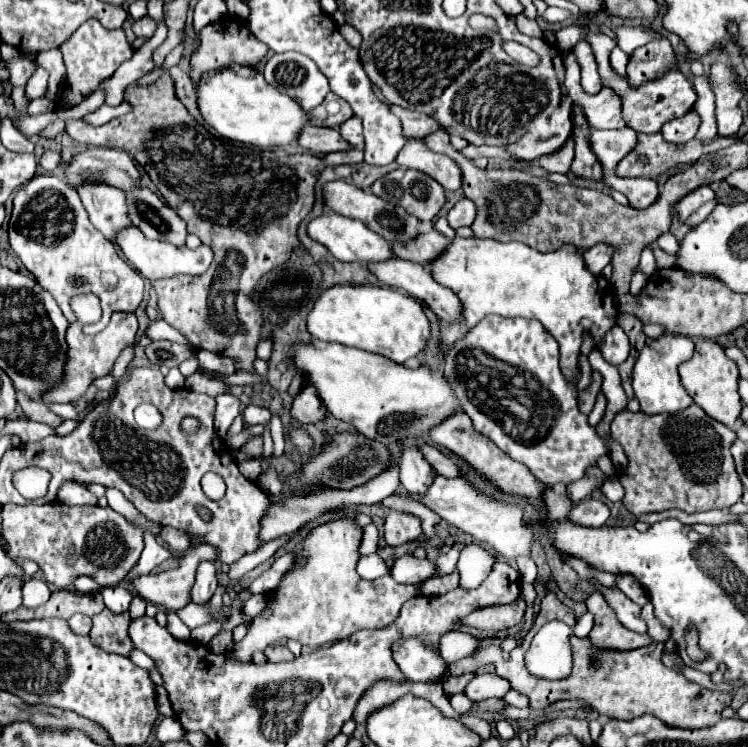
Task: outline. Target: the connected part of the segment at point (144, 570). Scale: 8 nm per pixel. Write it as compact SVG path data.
M144 532L144 552L136 564L136 568L132 568L132 572L128 574L128 578L136 578L142 574L150 574L154 570L154 566L158 566L160 562L164 562L166 558L170 558L170 552L164 550L160 544L156 544L156 540Z

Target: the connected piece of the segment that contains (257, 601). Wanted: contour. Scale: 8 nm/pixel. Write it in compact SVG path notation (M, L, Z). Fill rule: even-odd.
M252 596L250 600L246 600L246 614L250 616L258 616L264 610L264 600L268 600L266 596Z

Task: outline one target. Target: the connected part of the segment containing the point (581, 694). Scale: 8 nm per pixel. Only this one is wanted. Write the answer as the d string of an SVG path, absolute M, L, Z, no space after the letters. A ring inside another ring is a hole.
M534 626L526 636L522 646L514 648L510 652L510 658L504 660L500 646L488 646L480 648L472 656L466 656L455 663L450 664L451 676L460 676L466 673L476 673L479 667L485 664L496 666L496 674L506 678L510 686L526 694L530 698L532 708L544 708L556 700L564 698L582 698L586 702L588 710L596 710L598 714L604 714L608 718L636 718L644 714L652 714L660 718L662 722L678 728L704 728L710 724L716 724L720 720L722 708L726 708L732 702L732 692L720 692L720 690L704 690L698 684L686 680L680 672L668 668L662 664L662 642L652 642L650 646L636 648L630 652L610 652L610 650L594 650L588 642L588 638L580 640L572 635L570 643L572 656L574 656L574 670L572 676L564 680L540 680L538 676L532 676L524 668L524 652L528 650L528 644L532 636L536 634L538 626Z

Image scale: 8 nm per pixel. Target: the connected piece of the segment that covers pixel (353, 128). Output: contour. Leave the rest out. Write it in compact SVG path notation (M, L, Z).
M352 116L350 120L346 120L342 126L340 126L340 134L342 138L354 146L354 148L360 148L364 144L364 138L362 138L362 120L358 116Z

